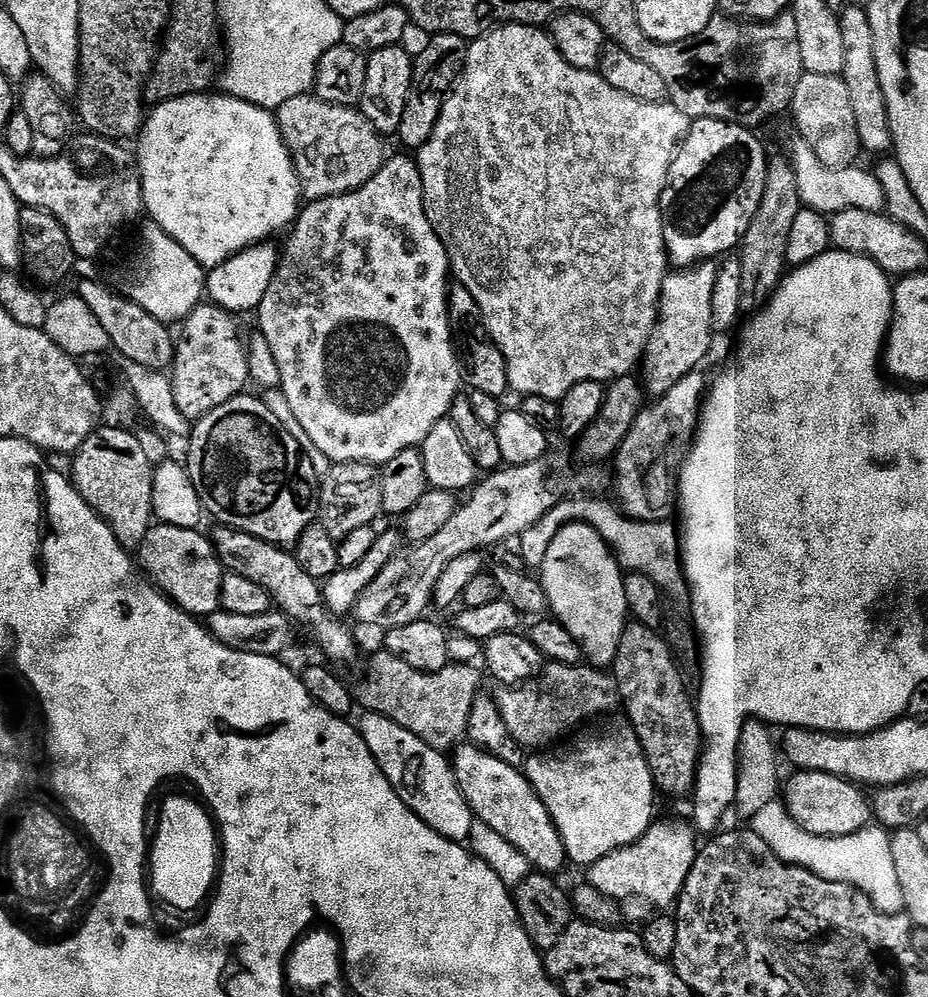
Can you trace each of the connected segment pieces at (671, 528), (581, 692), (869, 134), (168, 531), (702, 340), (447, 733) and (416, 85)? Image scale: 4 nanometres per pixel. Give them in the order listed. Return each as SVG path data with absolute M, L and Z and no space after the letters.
M582 494L565 497L518 537L520 544L518 554L521 563L527 569L538 570L545 560L550 543L560 529L570 524L588 524L611 548L623 571L646 574L659 586L667 599L669 597L678 605L687 607L690 597L688 581L683 575L679 529L673 523L671 525L668 520L630 519L611 501L608 503L586 497Z
M549 663L535 680L505 687L501 692L504 693L497 695L495 702L502 714L502 722L506 722L506 730L514 734L520 747L525 750L547 749L563 741L569 735L567 732L578 727L583 720L612 712L615 708L617 711L620 704L616 682L611 675L607 671L580 664Z
M849 3L844 11L839 14L840 29L842 30L842 70L840 75L844 77L846 82L846 91L850 94L850 110L854 110L854 123L858 126L858 138L860 139L860 147L865 153L868 152L884 152L880 154L888 154L893 151L892 147L892 131L890 130L890 118L886 114L886 94L882 94L882 78L878 78L878 66L874 58L874 30L870 30L870 18L868 17L867 7Z
M153 523L138 549L138 568L163 596L187 615L206 618L221 611L220 587L226 569L216 557L211 539L195 528Z
M705 262L687 270L672 270L664 277L662 290L660 291L660 306L656 310L656 325L650 334L650 338L644 347L642 357L642 387L649 397L659 398L670 394L673 386L678 386L682 378L686 378L692 372L701 367L700 363L708 356L712 348L712 311L710 301L714 296L714 282L716 281L717 265Z
M377 652L364 672L364 681L355 685L355 703L359 707L361 704L364 712L382 714L398 722L402 730L410 730L414 738L422 738L422 742L434 750L447 753L455 749L465 739L470 710L481 691L477 669L470 664L450 662L437 672L423 672L414 670L414 666L394 658L389 652Z
M450 33L433 35L429 44L415 57L412 66L412 81L406 98L406 110L402 110L402 122L398 140L406 147L418 150L430 142L430 134L434 134L434 126L438 126L438 114L442 114L442 106L448 97L464 63L468 57L469 41Z

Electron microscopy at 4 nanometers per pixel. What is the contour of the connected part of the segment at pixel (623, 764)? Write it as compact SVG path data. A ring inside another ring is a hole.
M620 720L602 725L593 736L569 739L560 746L565 748L557 747L555 750L529 755L522 769L556 824L564 843L564 855L571 863L573 860L576 864L587 866L598 862L598 858L606 858L606 854L642 838L642 834L646 834L646 830L654 823L652 807L656 804L658 789L652 780L652 771L646 762L635 730L631 724Z

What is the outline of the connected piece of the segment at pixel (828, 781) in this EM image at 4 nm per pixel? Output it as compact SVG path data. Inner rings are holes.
M796 770L791 774L793 776L785 784L783 781L782 799L790 818L794 818L794 822L798 822L806 834L842 838L846 834L858 834L858 830L873 823L872 806L861 785L834 774L822 774L818 770Z

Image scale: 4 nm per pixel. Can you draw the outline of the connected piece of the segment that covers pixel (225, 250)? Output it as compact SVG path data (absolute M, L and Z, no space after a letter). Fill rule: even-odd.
M197 94L194 96L173 96L161 99L159 101L161 104L153 112L151 109L147 113L146 119L138 133L138 141L140 140L138 171L147 215L152 215L149 216L151 223L158 225L170 238L174 238L174 242L178 242L178 246L182 246L182 250L186 250L186 254L190 254L190 258L194 258L194 262L198 262L200 267L205 270L217 268L220 264L227 262L231 256L238 254L244 248L249 248L252 244L267 241L269 238L272 238L275 232L282 231L284 227L285 231L295 221L302 207L302 197L296 178L296 171L292 166L292 159L284 146L280 128L276 125L275 115L269 109L259 108L250 102L242 102L233 96L212 95Z

